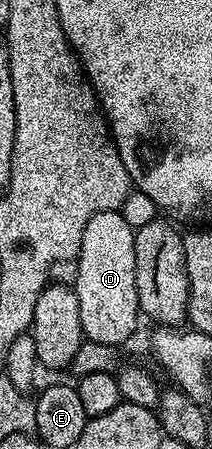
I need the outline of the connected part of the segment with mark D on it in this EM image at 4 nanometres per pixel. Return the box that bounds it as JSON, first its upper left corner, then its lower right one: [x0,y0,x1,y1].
[72,211,138,347]

